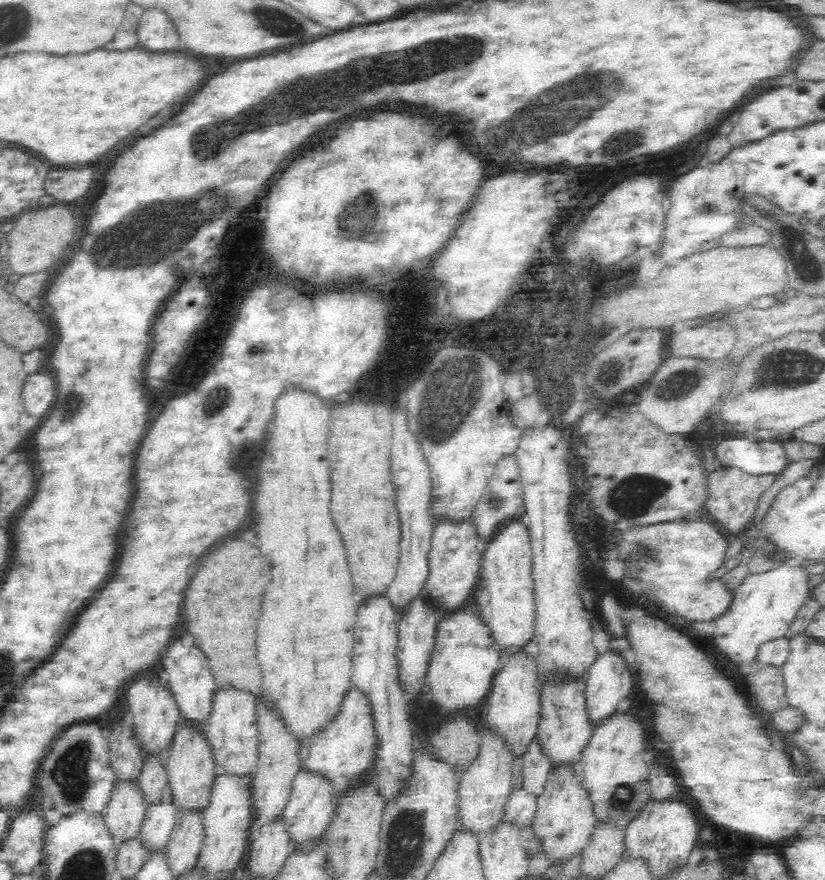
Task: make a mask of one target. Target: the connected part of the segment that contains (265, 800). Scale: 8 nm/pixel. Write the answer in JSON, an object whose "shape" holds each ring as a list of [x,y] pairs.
{"shape":[[[258,706],[258,728],[260,750],[257,767],[249,781],[250,812],[252,819],[260,818],[266,822],[264,825],[268,825],[283,815],[289,801],[295,776],[300,771],[299,746],[296,739],[286,732],[286,727],[280,724],[280,719],[266,706]]]}

